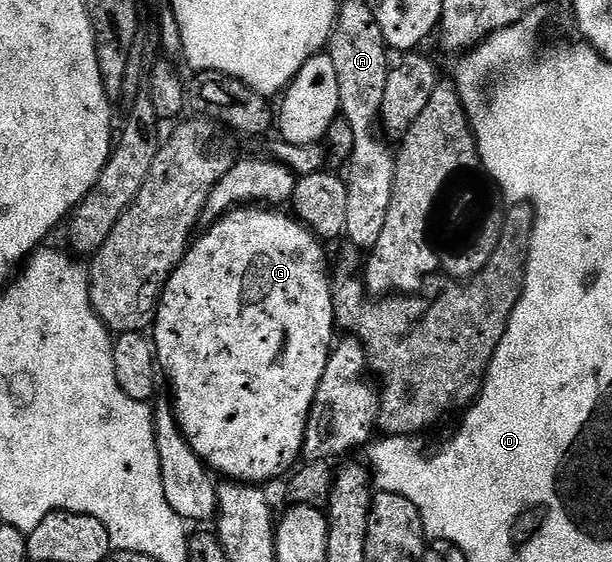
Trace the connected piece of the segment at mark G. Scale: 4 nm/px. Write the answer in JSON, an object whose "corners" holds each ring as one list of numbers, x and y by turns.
{"corners":[[245,205,228,212,207,228,208,232,197,238,189,246,180,266,176,268,170,281,164,286,160,295,160,304,156,310,154,324,154,346,159,370,168,378,172,386,171,406,175,410,176,421,180,426,185,441,190,449,207,464,217,476,237,483,264,485,279,473,280,467,285,473,291,472,301,462,304,449,304,434,310,417,310,409,314,405,314,393,318,393,318,381,322,381,322,373,326,373,328,356,334,346,332,331,336,327,336,314,332,304,333,280,328,279,328,259,324,256,325,244,316,238,299,219,291,214,283,215,280,209,265,209,260,205]]}

